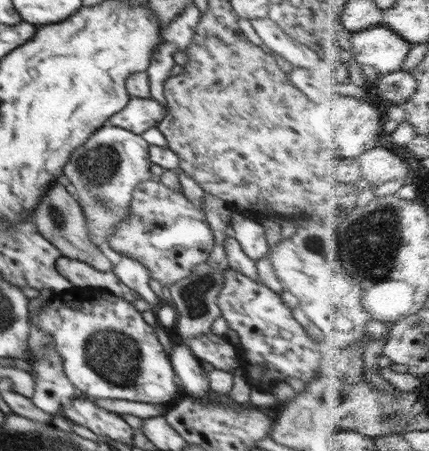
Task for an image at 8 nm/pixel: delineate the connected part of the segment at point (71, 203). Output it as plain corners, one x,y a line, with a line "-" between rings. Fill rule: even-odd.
58,180
53,182
51,188
43,194
41,202
32,213
32,217
35,219
38,232
52,245
55,245
61,255
84,261
91,267
95,267
97,271
111,271
113,269
111,261
96,246
92,245
89,231
87,231
87,221
79,202

